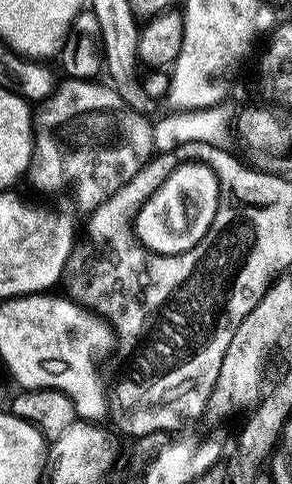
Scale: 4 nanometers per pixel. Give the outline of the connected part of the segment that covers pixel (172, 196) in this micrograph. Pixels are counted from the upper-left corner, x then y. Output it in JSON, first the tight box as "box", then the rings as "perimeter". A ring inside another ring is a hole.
{"box":[133,163,218,251],"perimeter":[[[182,163],[135,215],[133,234],[139,241],[145,241],[148,250],[155,251],[153,243],[161,243],[171,235],[183,237],[181,231],[189,229],[193,245],[193,221],[201,217],[203,211],[217,213],[218,197],[218,181],[213,169],[203,163]]]}

